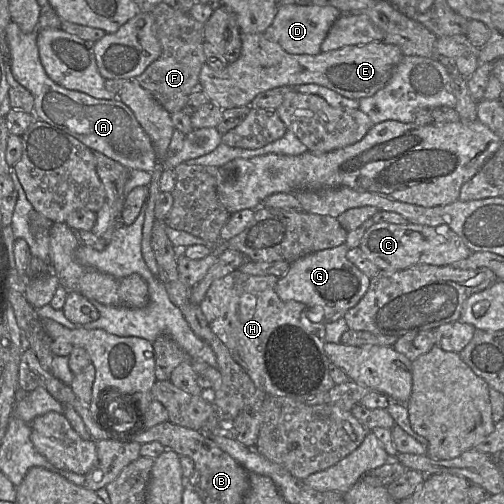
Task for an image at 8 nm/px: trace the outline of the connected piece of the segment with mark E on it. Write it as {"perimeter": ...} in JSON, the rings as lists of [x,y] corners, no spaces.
{"perimeter":[[[241,33],[239,58],[227,63],[222,70],[213,70],[204,64],[199,74],[199,87],[220,108],[248,106],[259,93],[276,87],[295,87],[318,84],[349,99],[371,97],[391,79],[395,67],[403,57],[401,50],[383,41],[374,41],[317,55],[287,53],[278,43],[259,33]]]}

